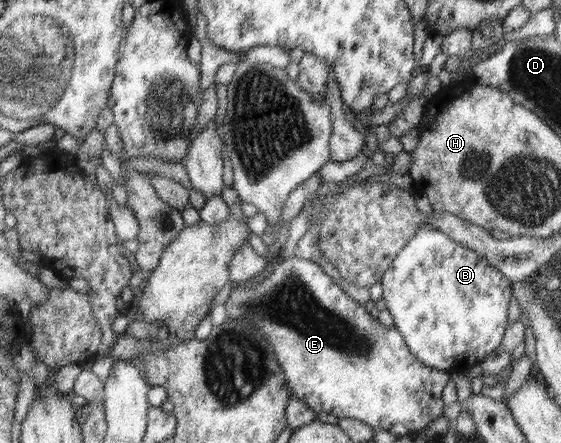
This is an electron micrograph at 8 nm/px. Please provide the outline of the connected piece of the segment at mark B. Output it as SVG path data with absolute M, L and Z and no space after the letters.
M423 224L415 238L384 273L380 284L384 287L381 298L385 300L387 309L393 316L394 327L406 339L419 361L429 367L452 374L463 374L502 344L502 336L508 326L510 279L492 266L485 256L455 242L442 231Z

